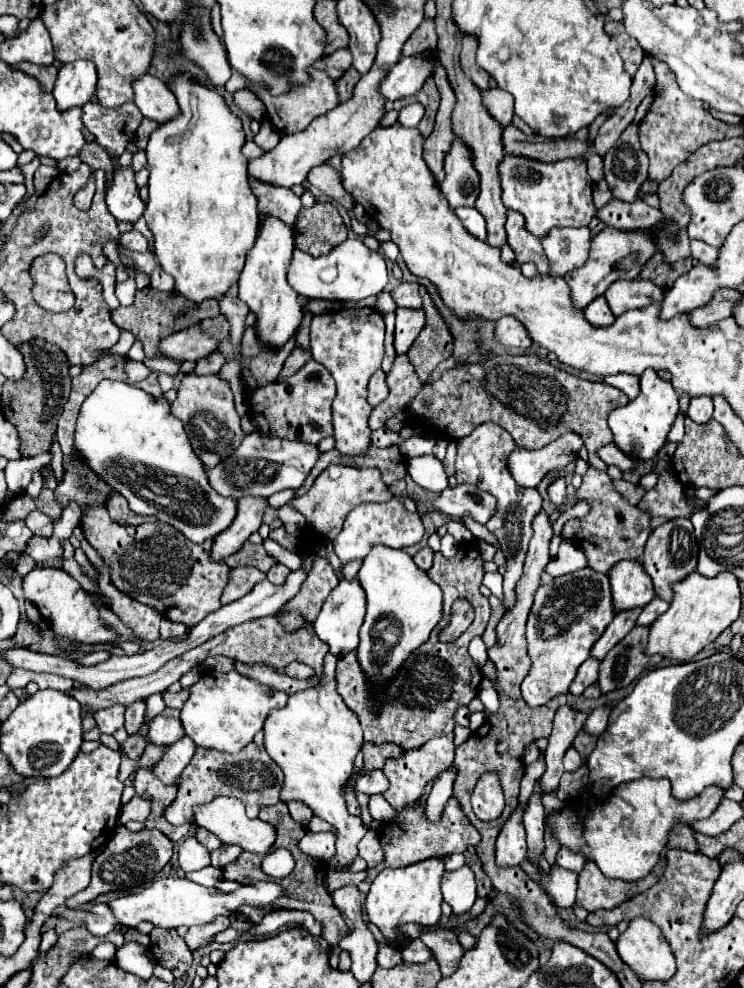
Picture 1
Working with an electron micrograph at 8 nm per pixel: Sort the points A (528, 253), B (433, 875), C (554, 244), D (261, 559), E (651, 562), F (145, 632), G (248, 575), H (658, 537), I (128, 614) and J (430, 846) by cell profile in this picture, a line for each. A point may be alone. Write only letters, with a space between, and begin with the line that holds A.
A
B
C
D
E H
F I
G
J

